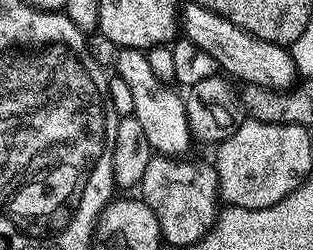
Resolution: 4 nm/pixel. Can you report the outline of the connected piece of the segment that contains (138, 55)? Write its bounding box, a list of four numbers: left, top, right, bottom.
[114,49,194,158]

